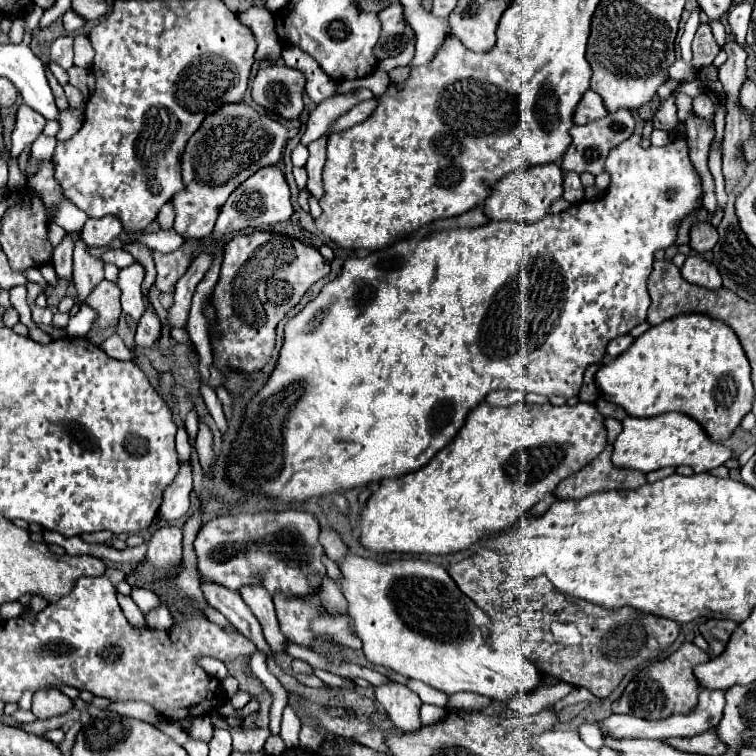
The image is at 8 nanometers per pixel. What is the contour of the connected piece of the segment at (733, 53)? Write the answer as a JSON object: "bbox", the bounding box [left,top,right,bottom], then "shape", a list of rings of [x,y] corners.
{"bbox":[719,41,747,105],"shape":[[[727,41],[721,49],[727,53],[729,59],[719,67],[719,81],[725,89],[727,105],[737,105],[739,87],[747,79],[747,75],[745,75],[747,53],[743,51],[743,47],[737,41]]]}

